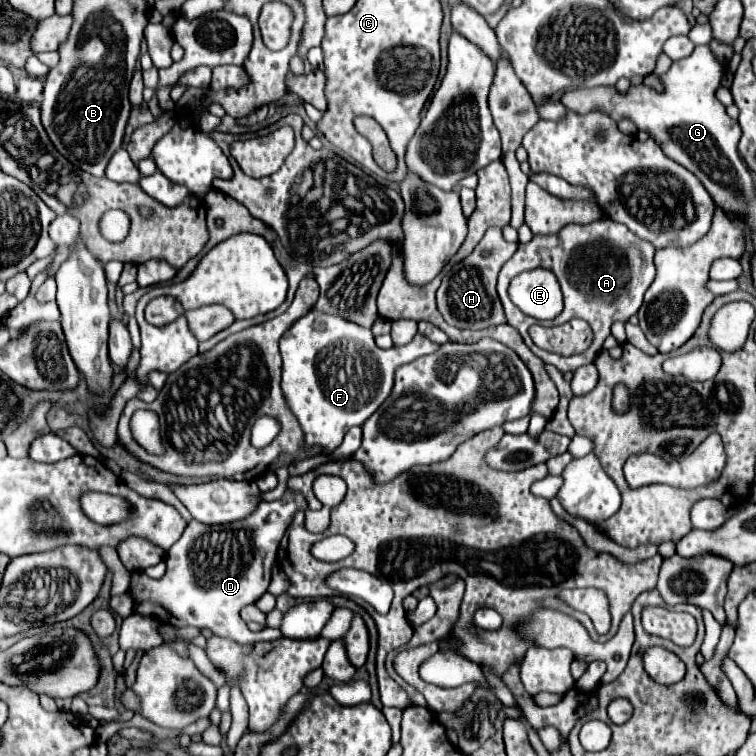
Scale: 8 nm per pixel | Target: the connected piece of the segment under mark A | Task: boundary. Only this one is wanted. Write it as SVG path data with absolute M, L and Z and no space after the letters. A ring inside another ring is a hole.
M605 217L601 221L593 221L589 225L575 225L575 223L565 225L559 233L553 233L553 235L535 235L527 245L519 243L515 255L503 265L503 269L499 273L497 291L499 291L499 299L503 303L503 309L505 309L507 323L521 333L527 347L539 359L543 359L549 365L555 365L561 373L575 371L577 367L589 365L595 361L595 357L599 355L599 351L603 347L603 341L609 337L611 325L615 321L627 321L631 315L635 315L639 311L639 307L643 303L643 295L655 279L653 255L655 255L655 247L649 241L639 239L625 225L615 223L609 217ZM533 267L551 269L561 283L563 297L565 297L563 313L553 321L545 321L545 325L555 327L555 325L567 323L573 317L585 319L593 329L593 343L591 343L589 351L585 351L581 355L573 355L573 357L563 357L563 355L551 355L549 351L535 349L535 343L531 341L527 329L531 325L535 325L537 319L531 319L529 315L515 309L507 297L509 281L515 275L519 275L521 271L529 271Z

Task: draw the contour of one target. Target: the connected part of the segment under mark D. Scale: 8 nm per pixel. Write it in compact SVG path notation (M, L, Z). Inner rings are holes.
M287 489L281 499L259 503L251 515L233 523L205 525L193 519L177 545L169 549L165 557L167 573L161 579L149 579L145 573L133 573L131 593L135 597L135 611L153 615L169 625L195 625L197 629L209 629L215 635L231 637L237 643L279 639L282 633L277 628L249 631L245 621L241 621L239 611L267 591L279 541L293 521L293 515L307 508L307 502L299 491Z

